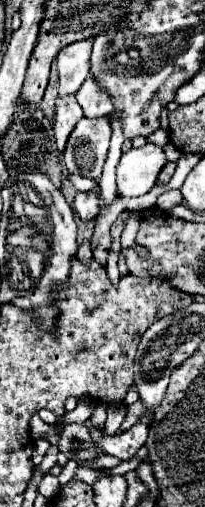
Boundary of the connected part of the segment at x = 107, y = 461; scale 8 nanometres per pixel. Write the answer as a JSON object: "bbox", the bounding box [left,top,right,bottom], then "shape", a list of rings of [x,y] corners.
{"bbox":[78,454,120,468],"shape":[[[109,454],[100,456],[93,461],[78,461],[80,467],[93,468],[95,466],[112,468],[120,464],[120,460]]]}

